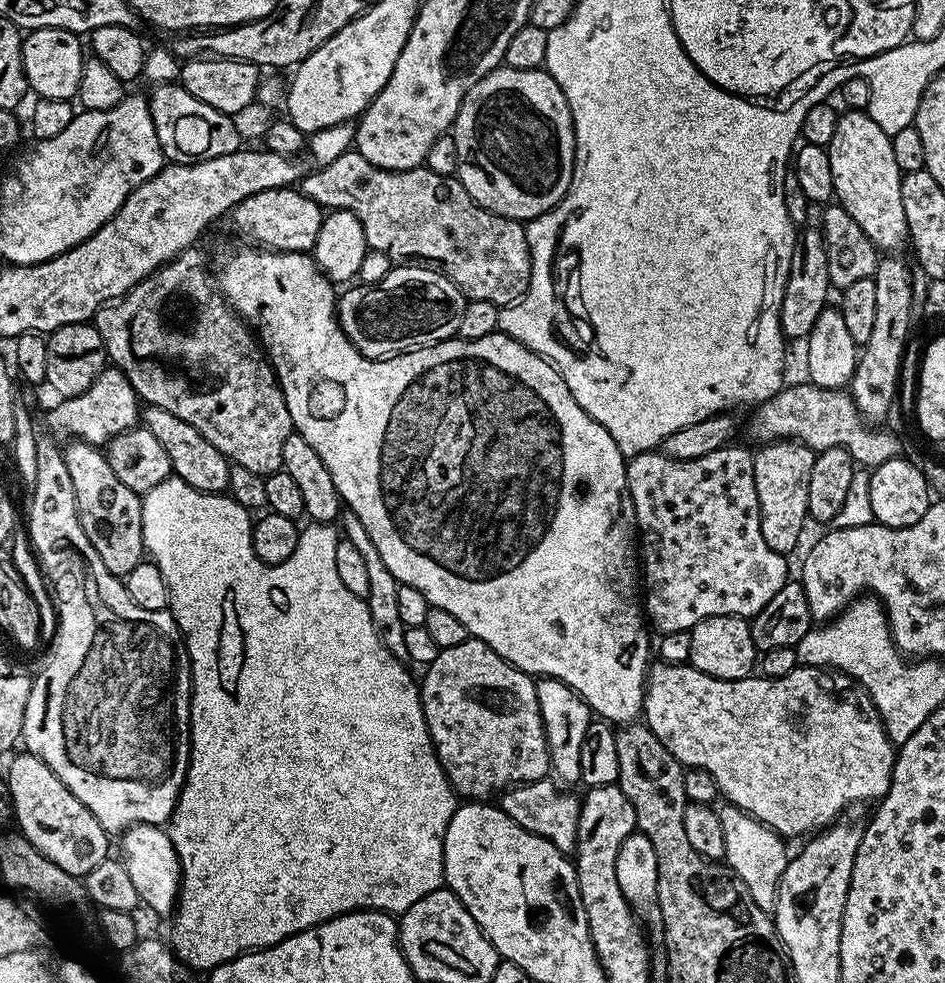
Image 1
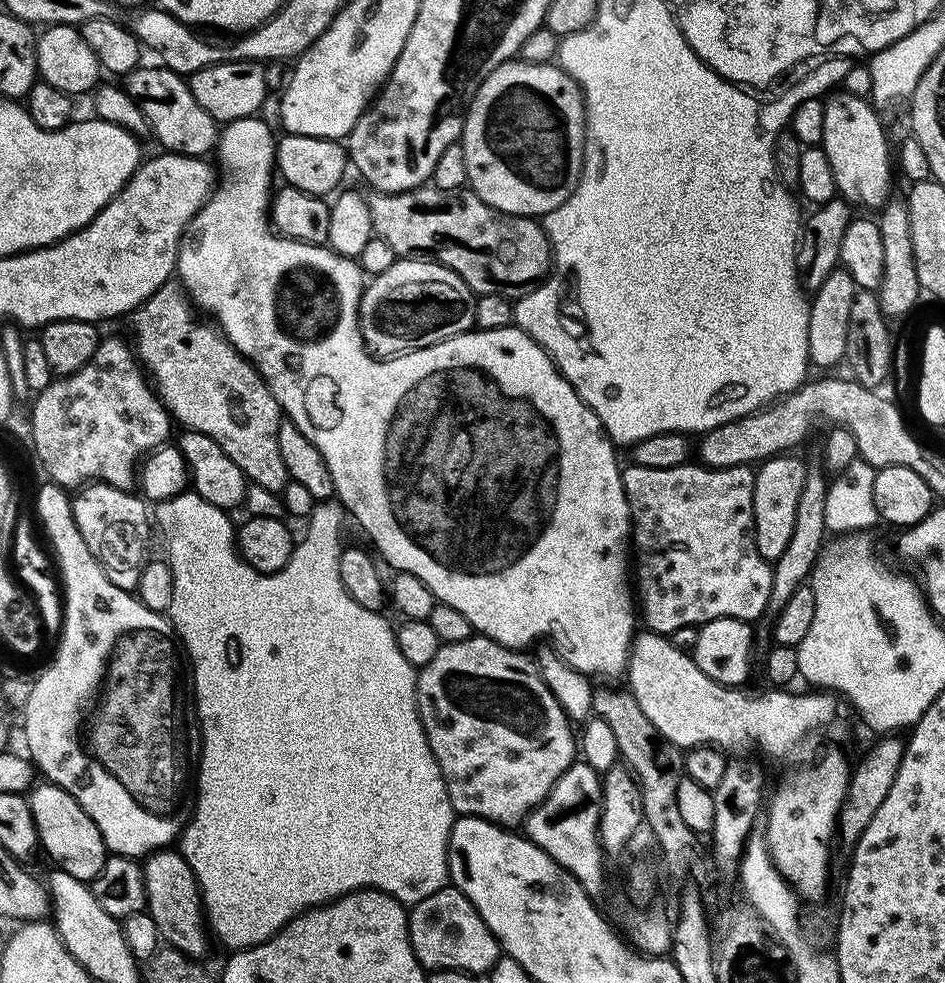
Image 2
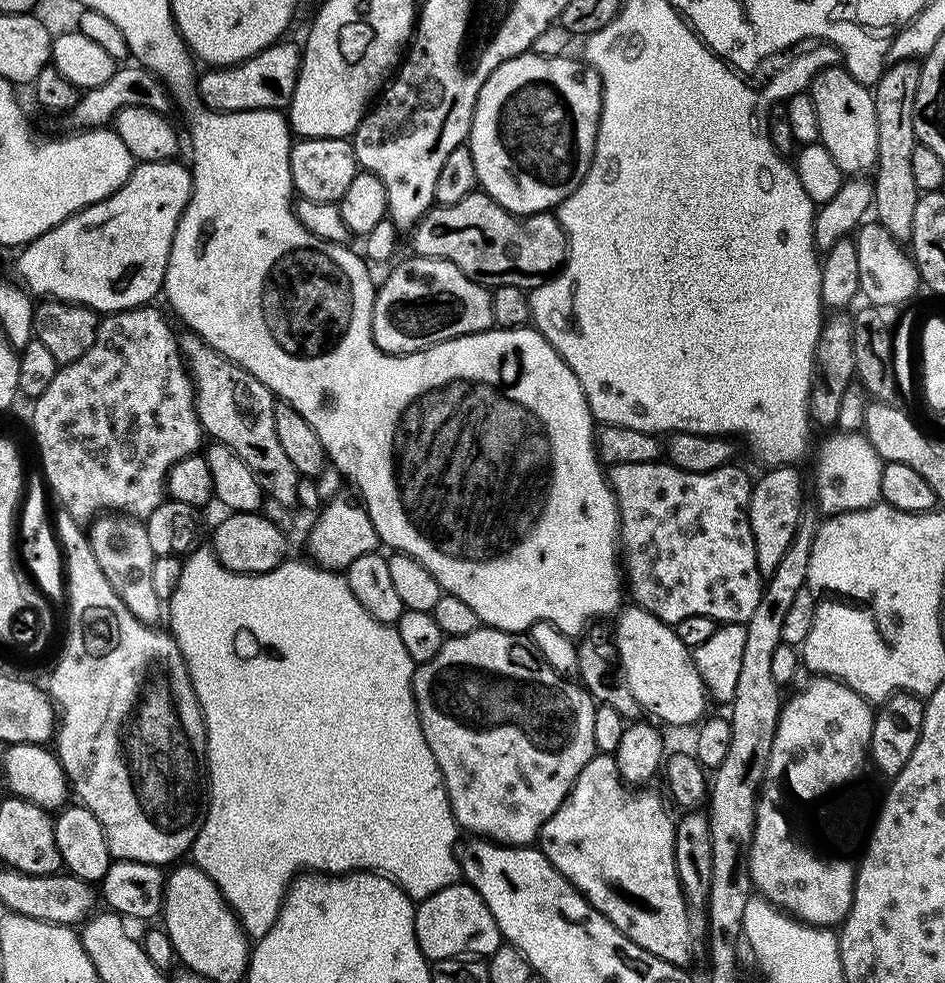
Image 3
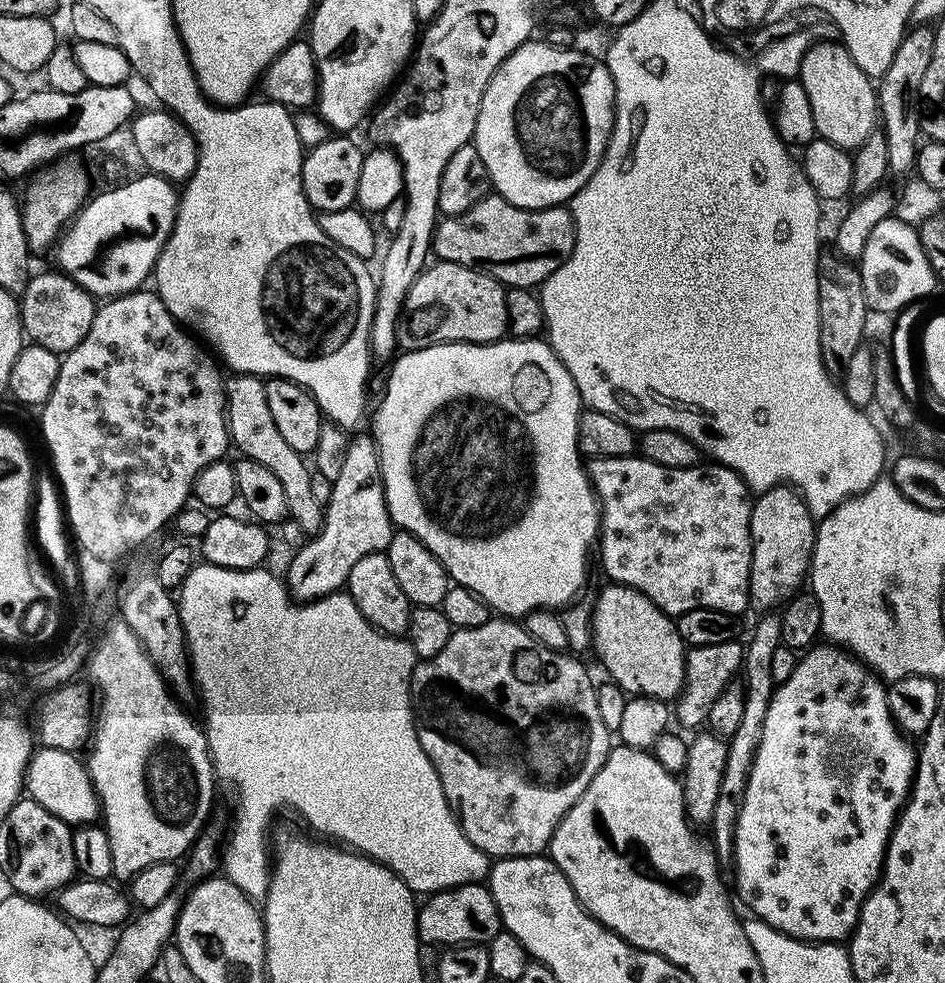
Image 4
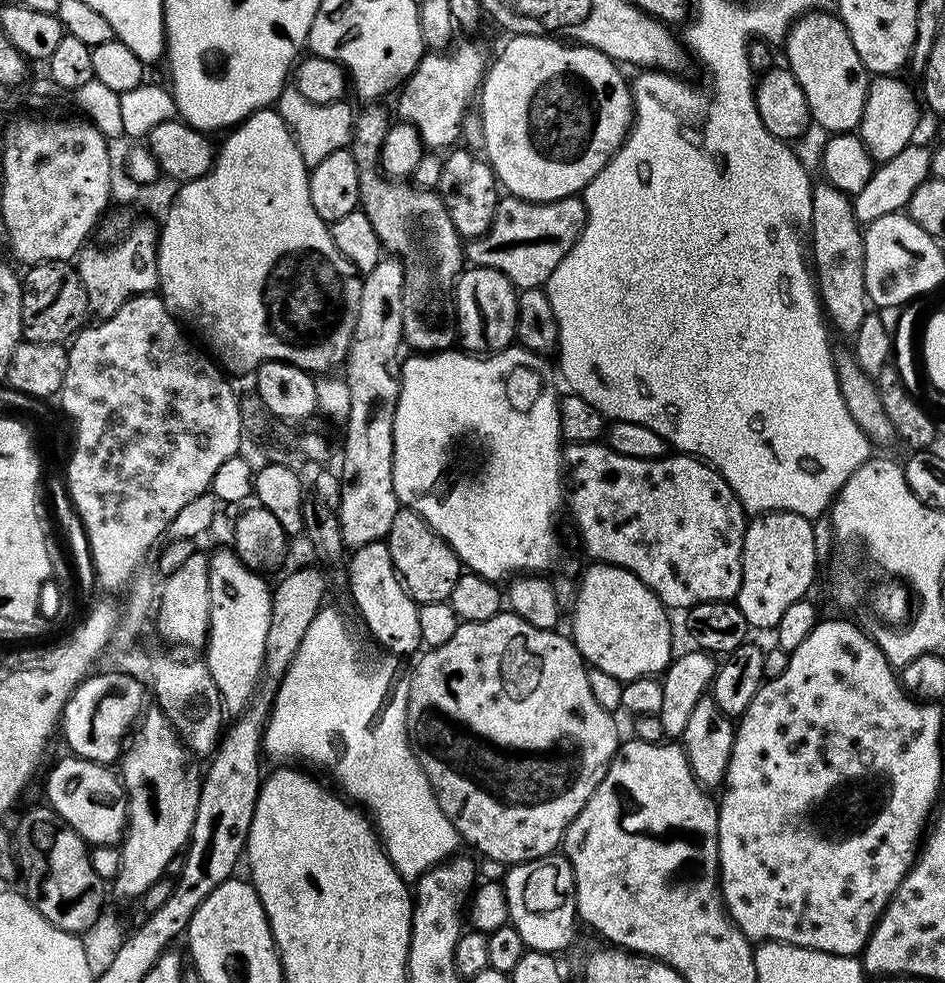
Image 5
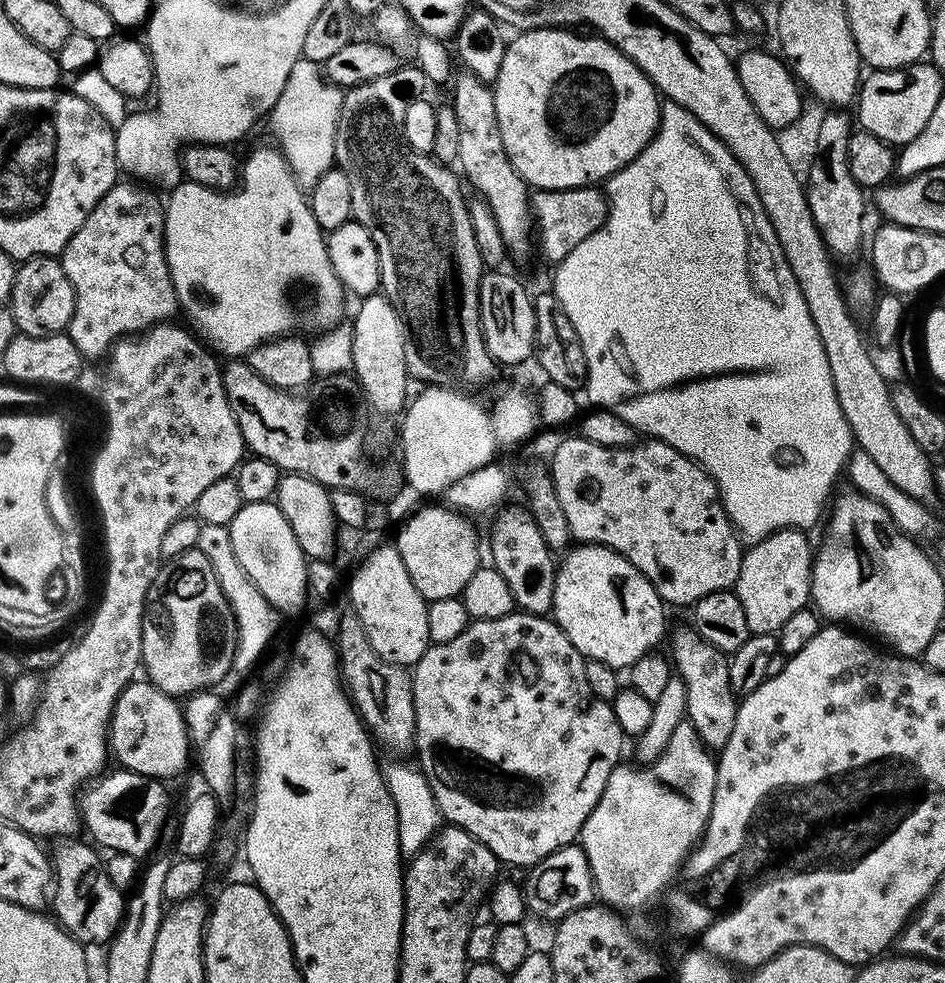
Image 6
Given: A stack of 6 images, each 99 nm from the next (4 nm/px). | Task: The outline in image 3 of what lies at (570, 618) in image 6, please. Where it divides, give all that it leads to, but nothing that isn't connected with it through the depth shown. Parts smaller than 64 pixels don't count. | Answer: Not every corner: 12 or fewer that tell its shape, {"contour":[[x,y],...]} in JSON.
{"contour":[[615,617],[630,690],[657,721],[695,725],[710,697],[675,627]]}

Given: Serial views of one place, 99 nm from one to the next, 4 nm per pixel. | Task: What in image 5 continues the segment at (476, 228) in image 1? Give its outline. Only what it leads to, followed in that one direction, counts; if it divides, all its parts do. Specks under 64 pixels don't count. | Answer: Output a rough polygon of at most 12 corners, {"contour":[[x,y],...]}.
{"contour":[[505,195],[467,263],[544,288],[578,242],[579,195]]}

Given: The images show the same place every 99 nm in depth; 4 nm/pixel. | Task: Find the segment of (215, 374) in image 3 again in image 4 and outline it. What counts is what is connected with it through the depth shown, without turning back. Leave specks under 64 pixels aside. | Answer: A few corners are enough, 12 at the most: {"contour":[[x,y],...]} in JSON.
{"contour":[[265,381],[224,386],[229,441],[278,478],[287,515],[320,531],[325,505],[305,457],[290,450],[266,403]]}

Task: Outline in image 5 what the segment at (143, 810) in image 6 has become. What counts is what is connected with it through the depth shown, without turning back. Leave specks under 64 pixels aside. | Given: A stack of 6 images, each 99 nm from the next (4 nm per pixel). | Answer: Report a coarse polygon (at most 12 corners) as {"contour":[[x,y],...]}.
{"contour":[[71,754],[48,772],[47,807],[89,845],[119,845],[121,777]]}

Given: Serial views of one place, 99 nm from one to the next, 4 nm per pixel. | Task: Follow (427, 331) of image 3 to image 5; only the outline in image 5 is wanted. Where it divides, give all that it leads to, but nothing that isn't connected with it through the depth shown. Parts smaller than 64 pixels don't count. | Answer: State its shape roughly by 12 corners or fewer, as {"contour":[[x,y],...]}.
{"contour":[[465,267],[456,322],[472,354],[513,347],[518,289],[498,270]]}

